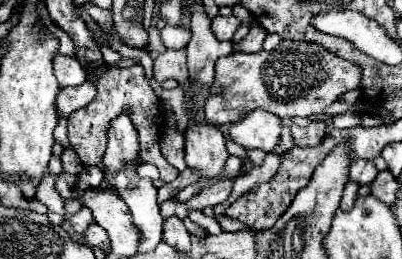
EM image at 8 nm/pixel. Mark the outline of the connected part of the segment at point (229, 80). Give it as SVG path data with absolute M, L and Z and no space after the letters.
M281 40L271 52L233 52L217 60L215 82L205 104L205 122L217 126L233 124L243 120L255 108L263 108L279 118L317 116L337 102L341 94L357 90L359 84L361 72L357 64L339 60L339 56L327 52L321 44Z

